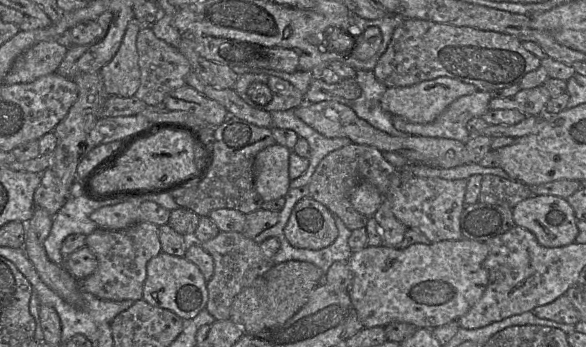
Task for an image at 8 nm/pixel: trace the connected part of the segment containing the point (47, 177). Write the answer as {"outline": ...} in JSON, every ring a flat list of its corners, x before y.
{"outline":[[48,168,41,176,41,183,34,193,34,205,54,216,67,200,67,188,56,173]]}

